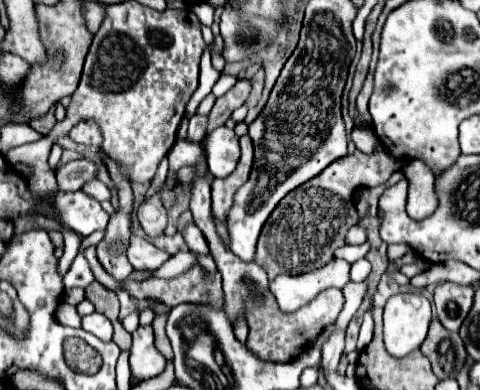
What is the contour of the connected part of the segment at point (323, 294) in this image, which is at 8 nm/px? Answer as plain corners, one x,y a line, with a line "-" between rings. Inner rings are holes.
324,289
320,291
308,305
298,309
296,313
282,313
280,307
276,305
276,299
268,291
262,299
260,305
252,305
248,311
248,339
246,345
262,359
274,361
274,363
286,363
294,361
300,355
306,353
306,349
316,341
316,337
332,325
344,305
344,295
340,289

